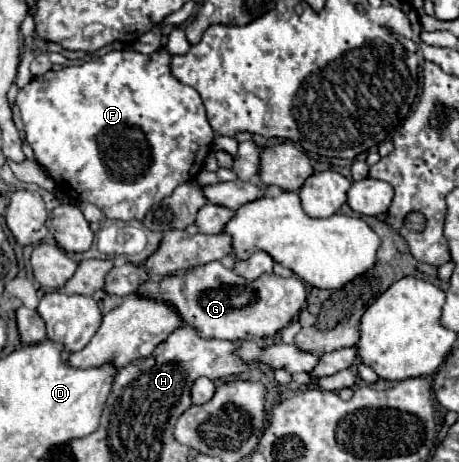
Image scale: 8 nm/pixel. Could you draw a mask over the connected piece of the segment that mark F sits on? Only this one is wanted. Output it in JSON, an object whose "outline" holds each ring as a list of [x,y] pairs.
{"outline":[[[164,47],[152,55],[128,49],[110,51],[84,65],[34,77],[16,97],[26,141],[36,161],[66,195],[100,207],[108,219],[142,221],[148,209],[170,195],[174,187],[196,179],[212,149],[214,131],[206,119],[202,99],[196,89],[172,75],[170,59],[172,55]]]}

